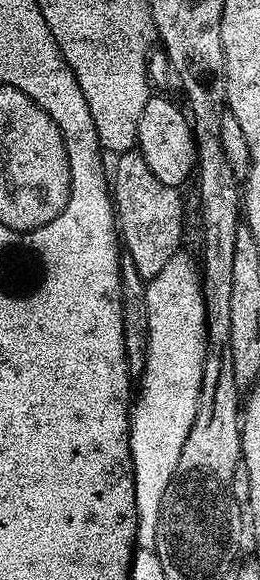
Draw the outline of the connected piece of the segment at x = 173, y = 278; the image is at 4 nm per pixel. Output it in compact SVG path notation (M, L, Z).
M179 252L172 256L172 260L168 260L168 264L164 264L164 268L160 268L160 272L156 272L154 278L149 279L146 283L146 299L148 300L148 340L149 344L146 345L146 363L142 369L140 375L140 381L142 381L142 391L137 391L136 397L132 402L132 409L130 412L130 459L134 465L134 487L136 488L136 536L134 541L136 543L137 549L140 550L153 550L154 545L156 544L156 524L160 524L160 504L164 500L164 492L168 488L168 484L172 480L172 476L176 472L176 464L180 464L180 452L184 449L184 440L188 440L188 432L192 428L192 420L196 420L196 408L198 407L198 397L200 396L200 384L202 383L202 369L204 368L204 356L206 355L206 300L202 295L202 279L200 277L200 266L197 261L194 262L192 259L186 255L186 252Z

